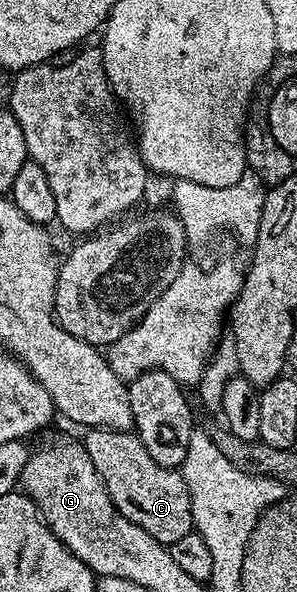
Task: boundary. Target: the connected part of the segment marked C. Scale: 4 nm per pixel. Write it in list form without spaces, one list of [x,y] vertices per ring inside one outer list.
[[[97,428],[85,435],[85,451],[121,515],[168,547],[194,530],[192,499],[182,472],[157,464],[130,430]]]

